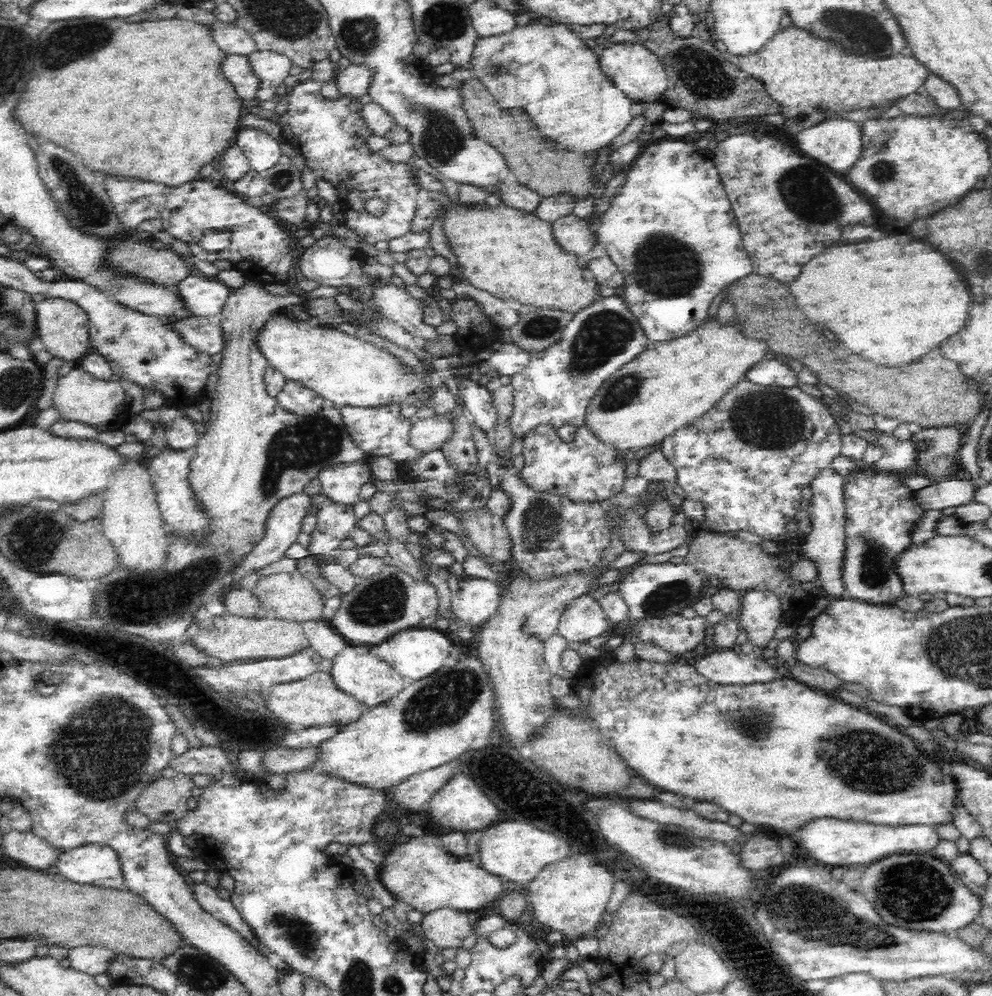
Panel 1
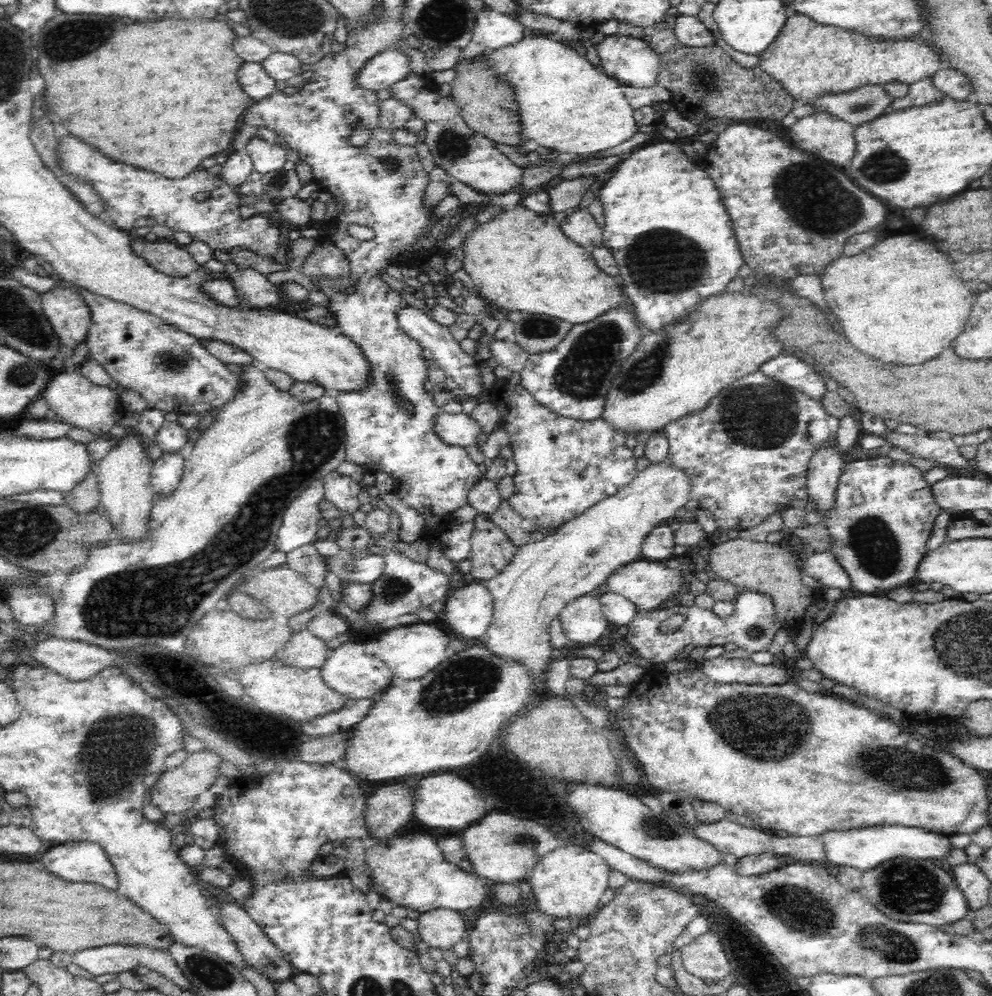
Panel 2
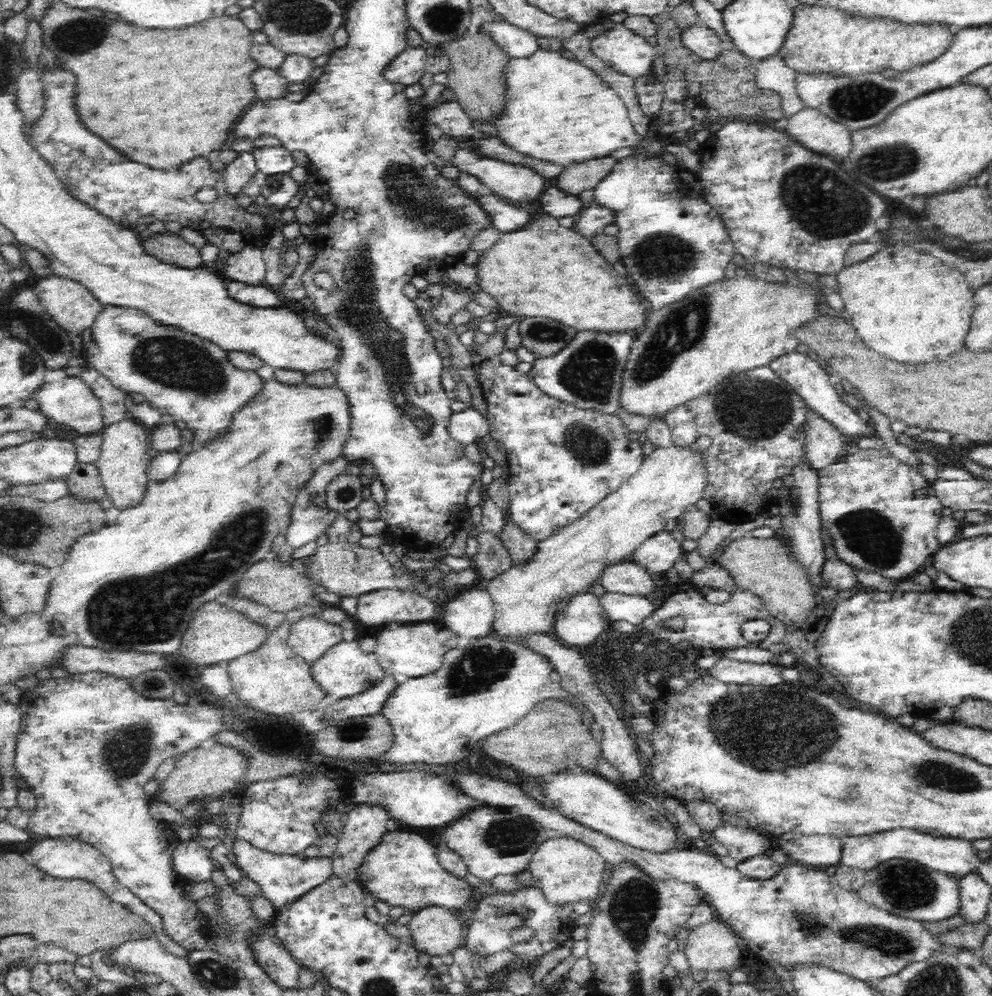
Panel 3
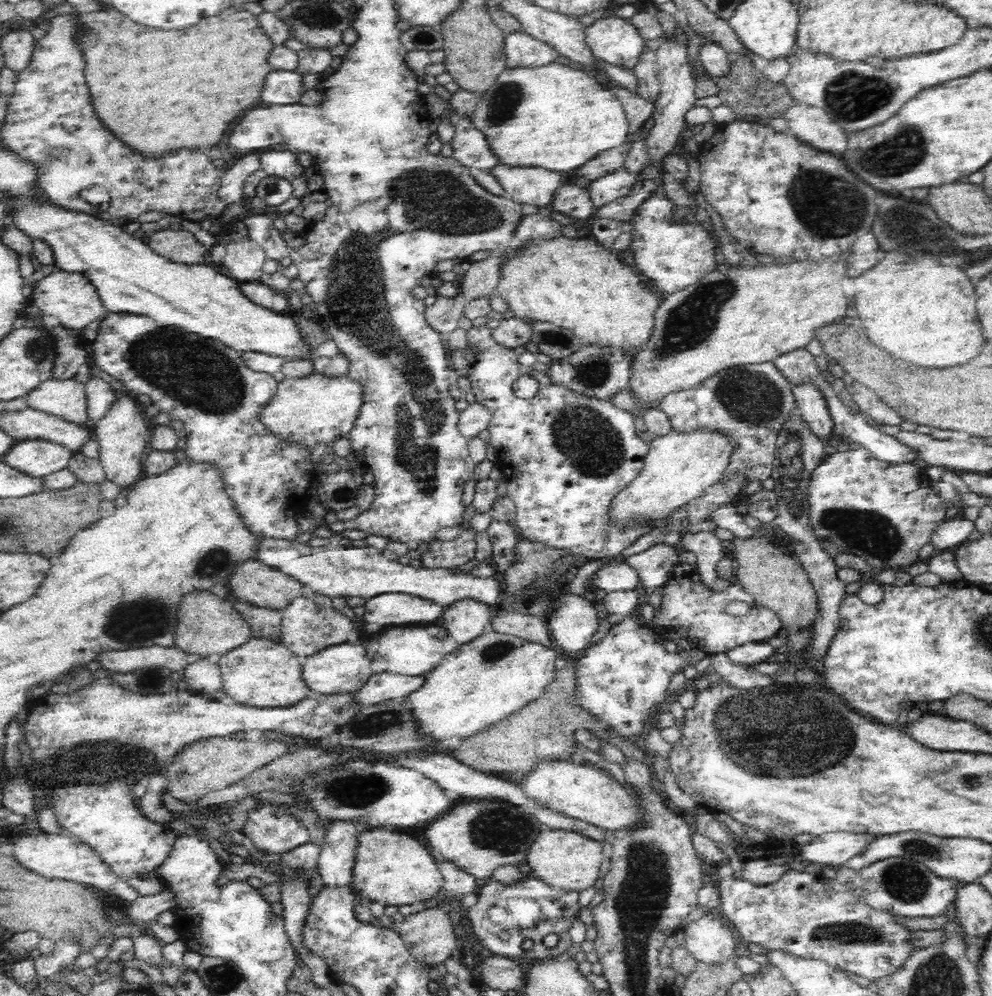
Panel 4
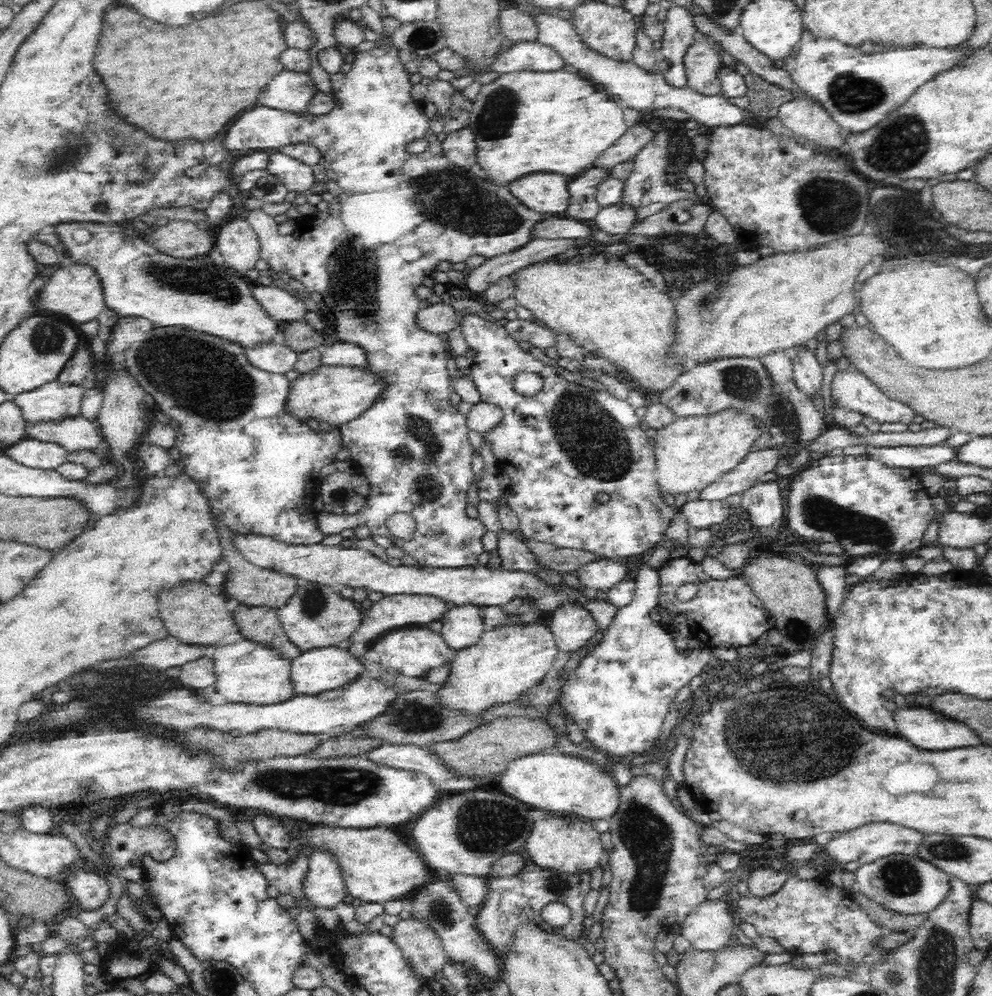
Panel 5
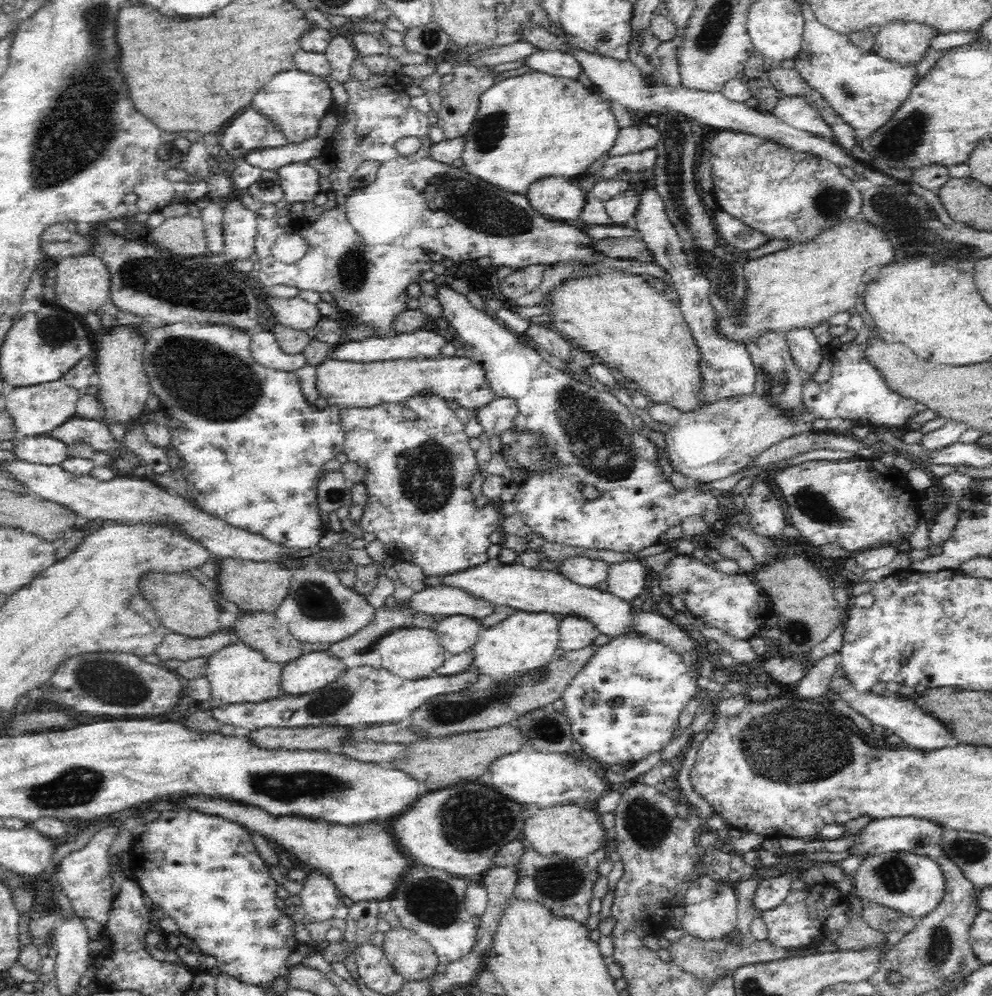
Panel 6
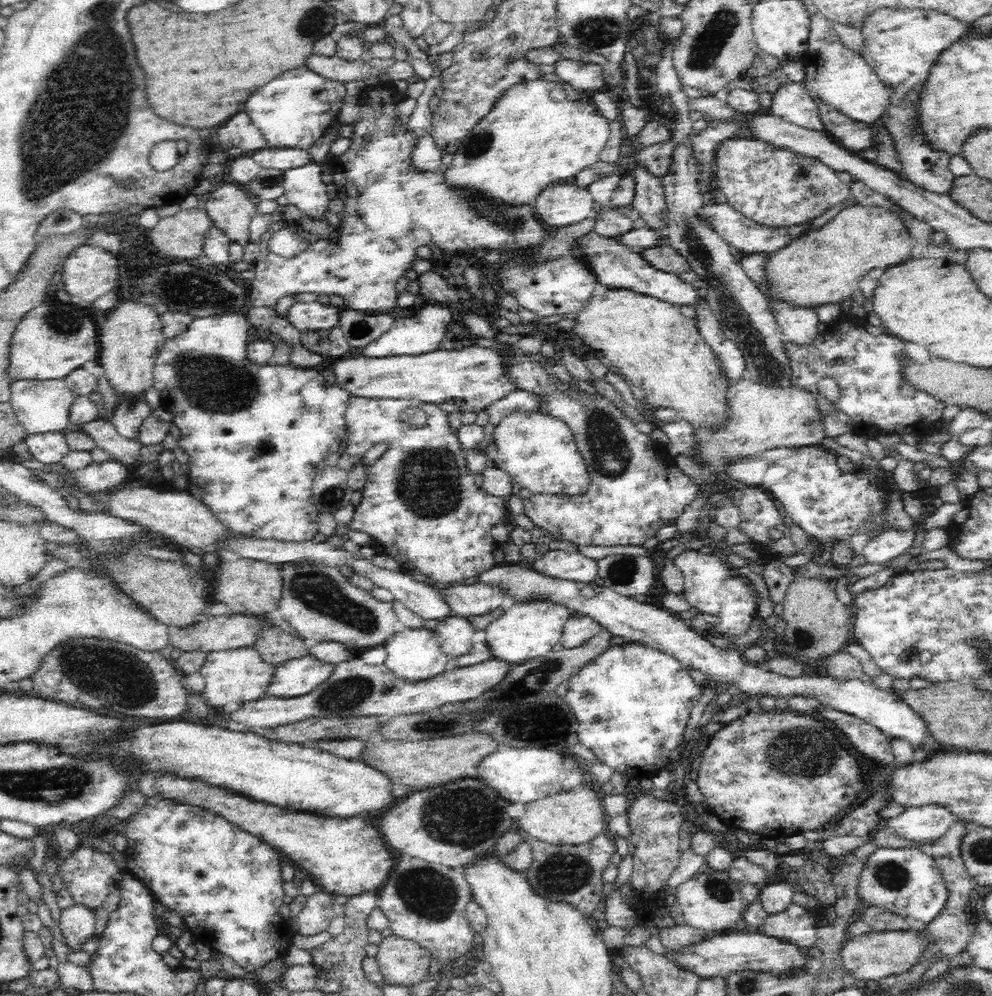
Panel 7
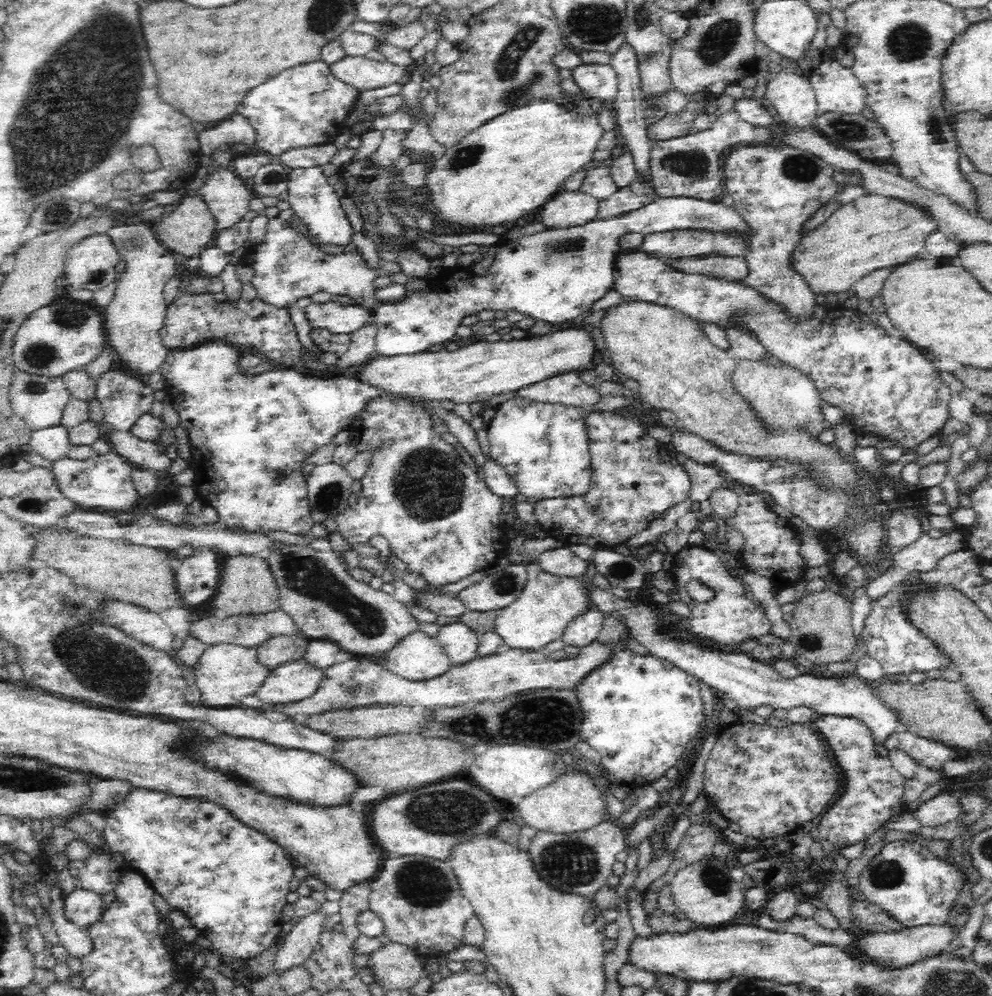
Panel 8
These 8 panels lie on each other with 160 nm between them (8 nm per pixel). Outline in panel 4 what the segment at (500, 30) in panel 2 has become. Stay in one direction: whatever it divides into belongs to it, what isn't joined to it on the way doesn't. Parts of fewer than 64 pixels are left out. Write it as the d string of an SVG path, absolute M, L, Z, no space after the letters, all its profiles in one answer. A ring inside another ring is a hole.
M525 32L507 34L505 38L505 68L540 68L560 60L558 56L549 44Z

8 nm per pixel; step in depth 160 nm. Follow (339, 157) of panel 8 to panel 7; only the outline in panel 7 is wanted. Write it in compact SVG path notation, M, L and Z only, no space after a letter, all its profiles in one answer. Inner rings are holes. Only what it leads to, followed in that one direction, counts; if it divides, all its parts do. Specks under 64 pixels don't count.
M287 148L260 150L254 152L251 157L264 168L278 169L279 171L286 171L290 169L300 168L312 162L312 155L310 151L299 148Z

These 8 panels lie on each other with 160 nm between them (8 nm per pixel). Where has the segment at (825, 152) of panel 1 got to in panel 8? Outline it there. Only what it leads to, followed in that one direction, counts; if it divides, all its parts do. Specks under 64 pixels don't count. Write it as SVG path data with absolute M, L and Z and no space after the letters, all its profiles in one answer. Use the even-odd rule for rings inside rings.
M780 71L767 81L765 103L776 109L780 124L798 129L815 126L817 100L809 77L800 71Z

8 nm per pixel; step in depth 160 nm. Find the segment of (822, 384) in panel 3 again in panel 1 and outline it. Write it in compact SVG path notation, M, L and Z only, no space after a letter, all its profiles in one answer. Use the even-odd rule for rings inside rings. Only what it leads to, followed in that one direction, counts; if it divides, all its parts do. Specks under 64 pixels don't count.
M775 356L772 360L762 359L748 370L746 378L762 386L776 385L784 388L794 388L800 384L798 366L781 360Z

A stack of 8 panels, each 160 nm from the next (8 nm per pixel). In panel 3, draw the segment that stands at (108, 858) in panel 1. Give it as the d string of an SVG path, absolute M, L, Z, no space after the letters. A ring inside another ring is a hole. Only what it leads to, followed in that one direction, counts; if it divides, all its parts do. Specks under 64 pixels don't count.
M45 837L40 838L38 842L34 842L28 848L28 856L30 862L40 868L44 874L52 876L52 878L80 878L82 881L91 882L96 889L104 893L112 902L121 904L124 908L137 914L144 919L154 931L155 938L170 952L170 954L188 960L188 950L182 947L178 942L174 942L168 936L163 928L163 918L158 912L146 905L140 897L132 893L127 886L122 885L120 881L114 876L110 861L95 847L87 842L81 841L74 837Z

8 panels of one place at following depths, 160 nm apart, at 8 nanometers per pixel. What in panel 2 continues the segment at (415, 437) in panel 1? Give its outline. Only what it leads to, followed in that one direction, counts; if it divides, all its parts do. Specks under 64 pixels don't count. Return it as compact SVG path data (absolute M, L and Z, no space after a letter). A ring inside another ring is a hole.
M440 412L436 416L436 433L452 446L472 446L484 432L483 426L468 414Z

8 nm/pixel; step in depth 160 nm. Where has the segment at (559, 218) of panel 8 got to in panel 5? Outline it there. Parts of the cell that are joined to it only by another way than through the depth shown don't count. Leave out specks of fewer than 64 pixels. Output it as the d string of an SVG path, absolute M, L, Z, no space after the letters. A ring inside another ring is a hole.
M556 173L532 174L508 186L512 194L536 213L563 216L569 208L568 180Z

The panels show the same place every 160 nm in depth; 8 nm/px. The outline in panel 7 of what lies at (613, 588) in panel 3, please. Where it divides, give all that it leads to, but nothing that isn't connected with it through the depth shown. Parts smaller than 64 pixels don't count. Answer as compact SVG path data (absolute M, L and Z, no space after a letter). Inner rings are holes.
M577 549L549 550L534 562L527 563L527 566L556 580L589 583L597 577L597 560L586 557Z

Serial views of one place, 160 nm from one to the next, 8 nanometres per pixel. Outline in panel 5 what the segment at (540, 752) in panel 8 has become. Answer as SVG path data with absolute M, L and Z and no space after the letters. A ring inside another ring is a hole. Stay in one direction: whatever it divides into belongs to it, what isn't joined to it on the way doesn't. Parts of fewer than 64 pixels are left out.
M551 752L540 754L520 755L513 758L500 774L500 788L502 792L510 792L518 801L530 804L530 808L562 814L572 814L581 819L597 821L600 819L610 820L610 816L616 812L619 806L620 788L617 781L610 774L604 773L598 764L572 755L558 756Z

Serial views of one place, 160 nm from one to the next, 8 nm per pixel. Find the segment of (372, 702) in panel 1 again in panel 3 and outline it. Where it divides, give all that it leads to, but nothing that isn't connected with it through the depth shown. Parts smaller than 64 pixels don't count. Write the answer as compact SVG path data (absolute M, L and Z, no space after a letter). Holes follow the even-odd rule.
M354 640L351 642L342 641L331 646L324 654L320 655L320 658L312 662L310 675L326 696L340 699L368 690L374 682L382 680L385 673L379 665L378 657L374 653L364 654L359 641Z

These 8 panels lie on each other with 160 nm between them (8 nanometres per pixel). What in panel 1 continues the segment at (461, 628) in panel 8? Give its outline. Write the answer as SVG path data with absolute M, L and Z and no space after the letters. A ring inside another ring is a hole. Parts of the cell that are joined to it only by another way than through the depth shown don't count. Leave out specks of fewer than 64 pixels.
M449 573L446 581L449 584L454 616L463 626L479 631L500 604L499 587L489 579L474 577L463 580Z

